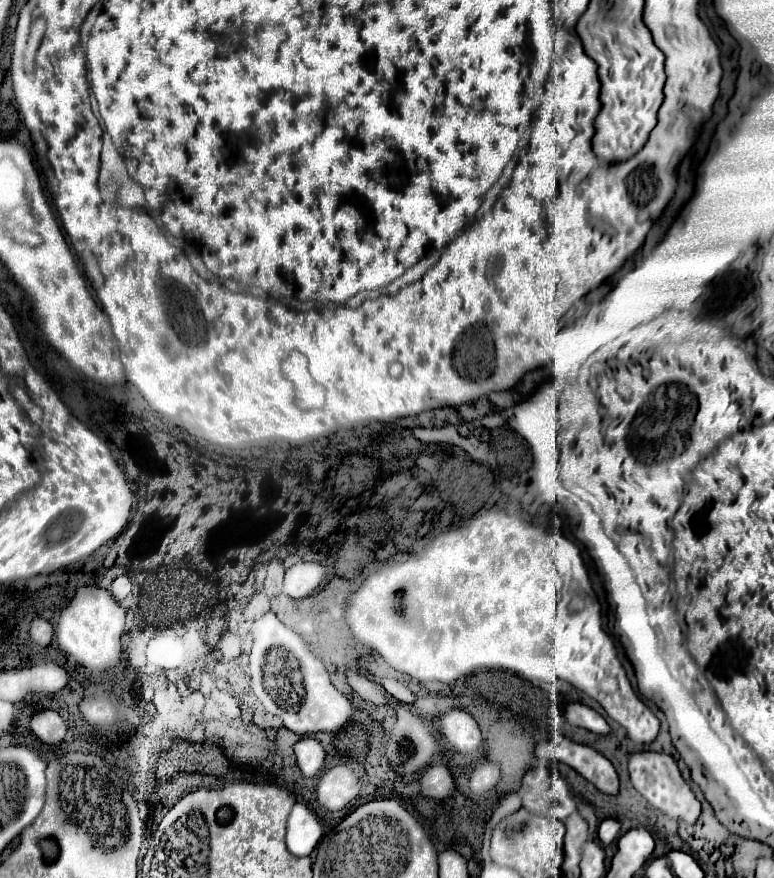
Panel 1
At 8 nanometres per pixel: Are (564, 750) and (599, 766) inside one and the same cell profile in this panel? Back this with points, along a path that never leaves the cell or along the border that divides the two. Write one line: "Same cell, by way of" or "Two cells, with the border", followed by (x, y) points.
Same cell, by way of (576, 748)

